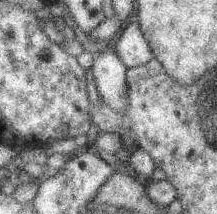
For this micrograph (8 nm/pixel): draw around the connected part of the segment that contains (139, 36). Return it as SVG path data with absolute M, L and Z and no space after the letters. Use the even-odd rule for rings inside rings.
M140 20L126 27L115 50L130 68L145 65L156 58Z

